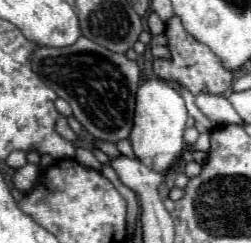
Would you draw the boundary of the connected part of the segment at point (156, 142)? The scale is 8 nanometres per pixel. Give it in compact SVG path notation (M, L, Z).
M150 79L138 87L136 93L136 111L134 111L134 127L130 133L130 145L134 155L146 167L154 167L154 171L166 171L172 161L184 151L184 125L188 113L184 107L182 95L162 79Z

